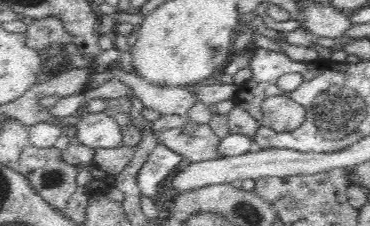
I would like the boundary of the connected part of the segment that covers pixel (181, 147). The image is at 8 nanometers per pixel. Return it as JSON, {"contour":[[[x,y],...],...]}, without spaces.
{"contour":[[[189,121],[182,127],[175,127],[166,131],[161,131],[160,133],[156,133],[154,128],[152,128],[152,130],[153,134],[159,138],[159,144],[164,144],[169,150],[188,159],[190,163],[206,162],[206,160],[218,160],[218,158],[222,158],[220,157],[220,153],[218,153],[221,139],[214,135],[209,124],[196,124]]]}

